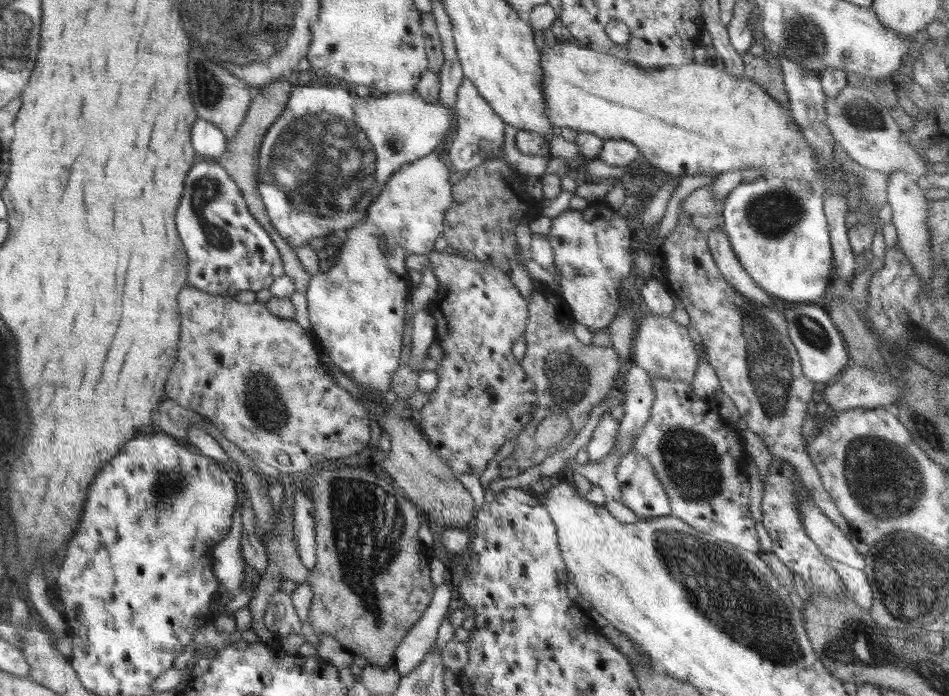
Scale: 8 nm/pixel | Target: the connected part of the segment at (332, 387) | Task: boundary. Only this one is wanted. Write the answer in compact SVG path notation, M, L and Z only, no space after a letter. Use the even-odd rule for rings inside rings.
M189 283L178 294L177 302L181 315L180 341L178 342L178 353L174 359L174 367L171 369L170 375L166 380L166 388L164 388L166 398L172 399L176 404L182 406L182 408L197 412L207 421L210 421L226 440L237 446L240 454L252 460L258 460L258 462L266 462L266 464L274 466L279 472L301 472L302 470L312 468L317 462L322 461L339 463L344 457L355 453L361 454L363 451L369 449L369 439L371 436L369 428L370 420L368 420L368 414L364 410L364 406L360 404L360 400L356 396L351 395L340 387L332 376L326 374L326 370L321 366L319 355L314 350L313 336L303 330L296 321L273 316L264 302L255 301L253 304L240 304L240 302L236 302L233 299L233 296L212 295L195 288ZM278 452L288 454L290 465L286 466L278 463L276 460Z

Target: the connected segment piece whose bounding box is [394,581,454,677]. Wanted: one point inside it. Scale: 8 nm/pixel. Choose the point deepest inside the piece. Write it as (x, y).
(409, 654)

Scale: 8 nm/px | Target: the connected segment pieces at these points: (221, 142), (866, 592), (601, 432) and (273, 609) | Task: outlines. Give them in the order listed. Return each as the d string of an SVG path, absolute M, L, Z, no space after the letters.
M198 118L192 128L192 146L208 159L222 158L227 148L227 138L221 128Z
M827 557L826 559L830 561L830 565L844 581L852 601L856 602L860 608L870 611L872 608L872 587L870 587L870 581L866 574L862 570L844 564L844 562Z
M604 412L600 417L599 424L594 430L592 439L585 447L588 450L588 463L596 464L601 462L614 446L618 433L619 420L610 415L610 412Z
M282 591L274 593L269 602L270 608L264 614L262 622L266 628L278 636L288 634L301 634L303 625L296 614L291 600L291 595Z

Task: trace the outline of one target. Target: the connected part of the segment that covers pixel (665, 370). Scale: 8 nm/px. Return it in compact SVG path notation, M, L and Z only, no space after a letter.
M650 311L650 314L644 314L637 329L636 343L632 346L634 362L639 368L648 373L672 377L674 380L693 380L699 360L686 327L675 322L672 317L657 316Z

